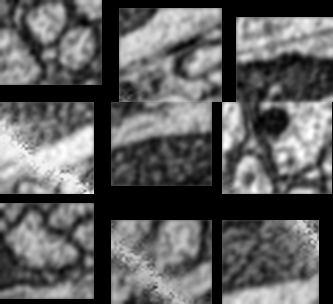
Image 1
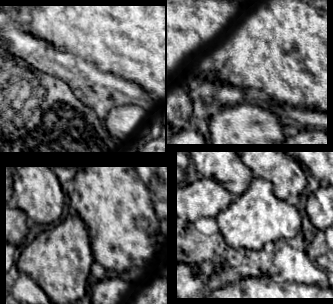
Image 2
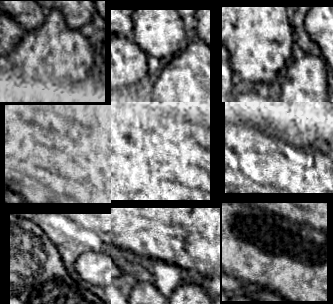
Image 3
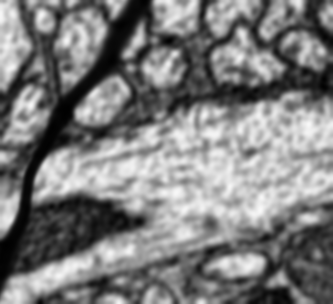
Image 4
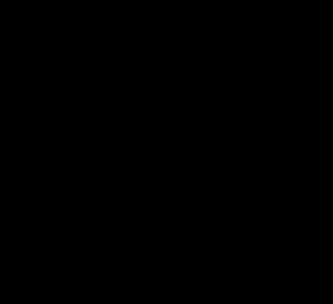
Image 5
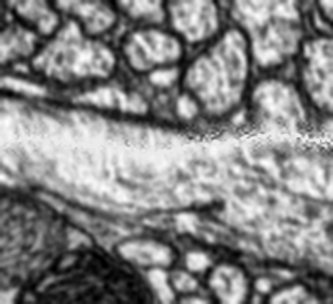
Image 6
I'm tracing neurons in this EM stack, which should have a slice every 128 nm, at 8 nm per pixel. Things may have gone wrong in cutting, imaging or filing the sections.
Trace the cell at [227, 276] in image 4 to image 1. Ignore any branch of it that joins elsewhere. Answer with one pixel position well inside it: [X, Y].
[208, 56]

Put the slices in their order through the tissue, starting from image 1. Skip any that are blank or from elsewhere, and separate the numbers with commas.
1, 4, 3, 6, 2

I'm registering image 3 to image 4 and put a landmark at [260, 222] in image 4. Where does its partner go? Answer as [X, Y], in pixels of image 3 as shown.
[62, 218]

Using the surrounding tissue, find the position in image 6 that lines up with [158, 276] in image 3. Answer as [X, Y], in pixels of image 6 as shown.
[189, 261]

